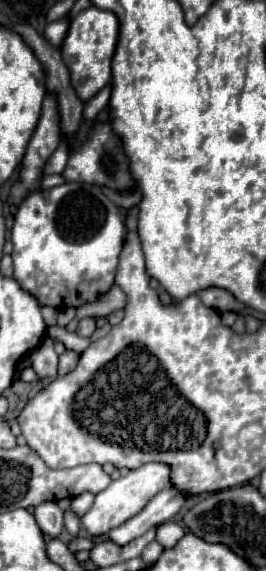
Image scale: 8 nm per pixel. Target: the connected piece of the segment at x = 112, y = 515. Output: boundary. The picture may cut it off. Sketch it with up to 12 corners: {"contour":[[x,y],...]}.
{"contour":[[148,462],[110,482],[82,516],[108,534],[170,486],[170,466]]}

